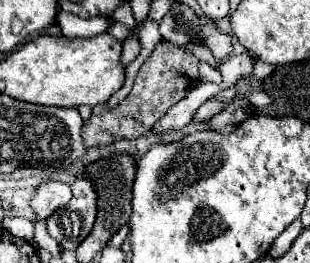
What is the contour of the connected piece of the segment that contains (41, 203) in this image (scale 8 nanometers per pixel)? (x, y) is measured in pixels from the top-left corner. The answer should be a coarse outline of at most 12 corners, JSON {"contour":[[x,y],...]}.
{"contour":[[46,181],[32,207],[44,221],[72,197],[70,185]]}

